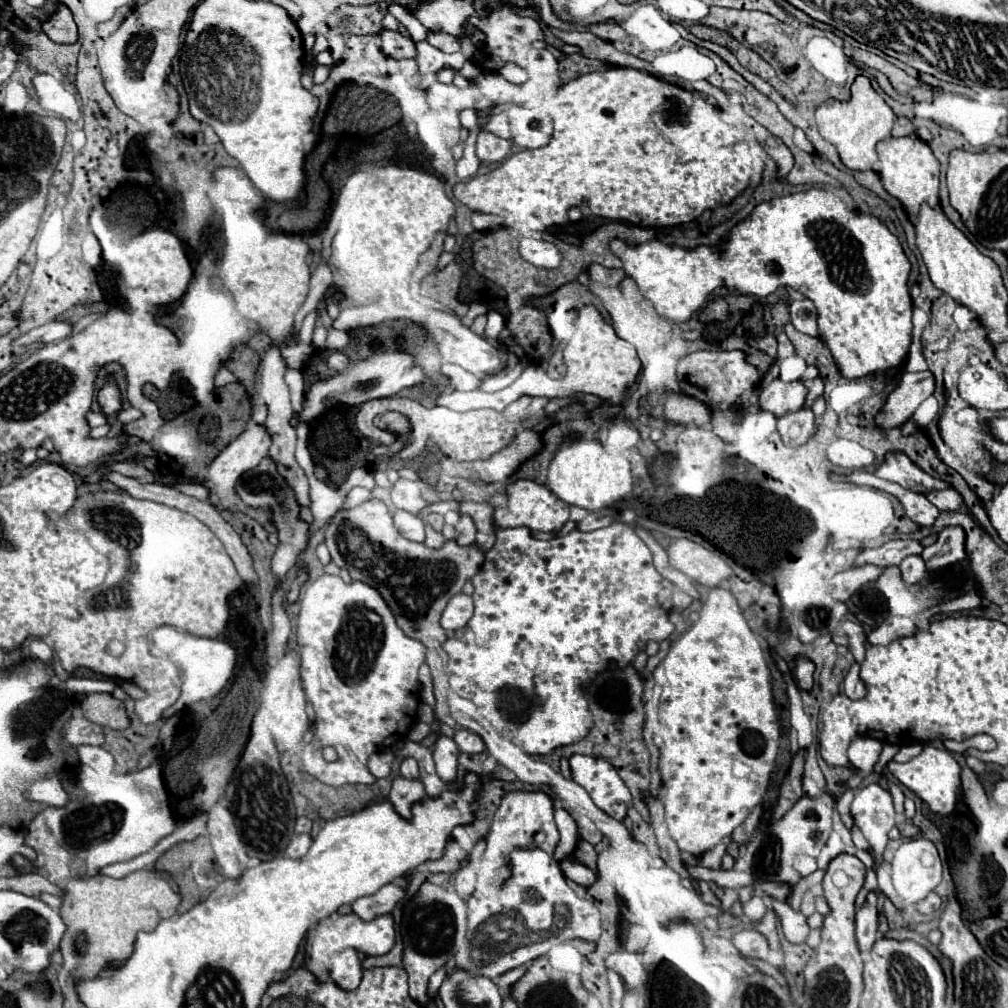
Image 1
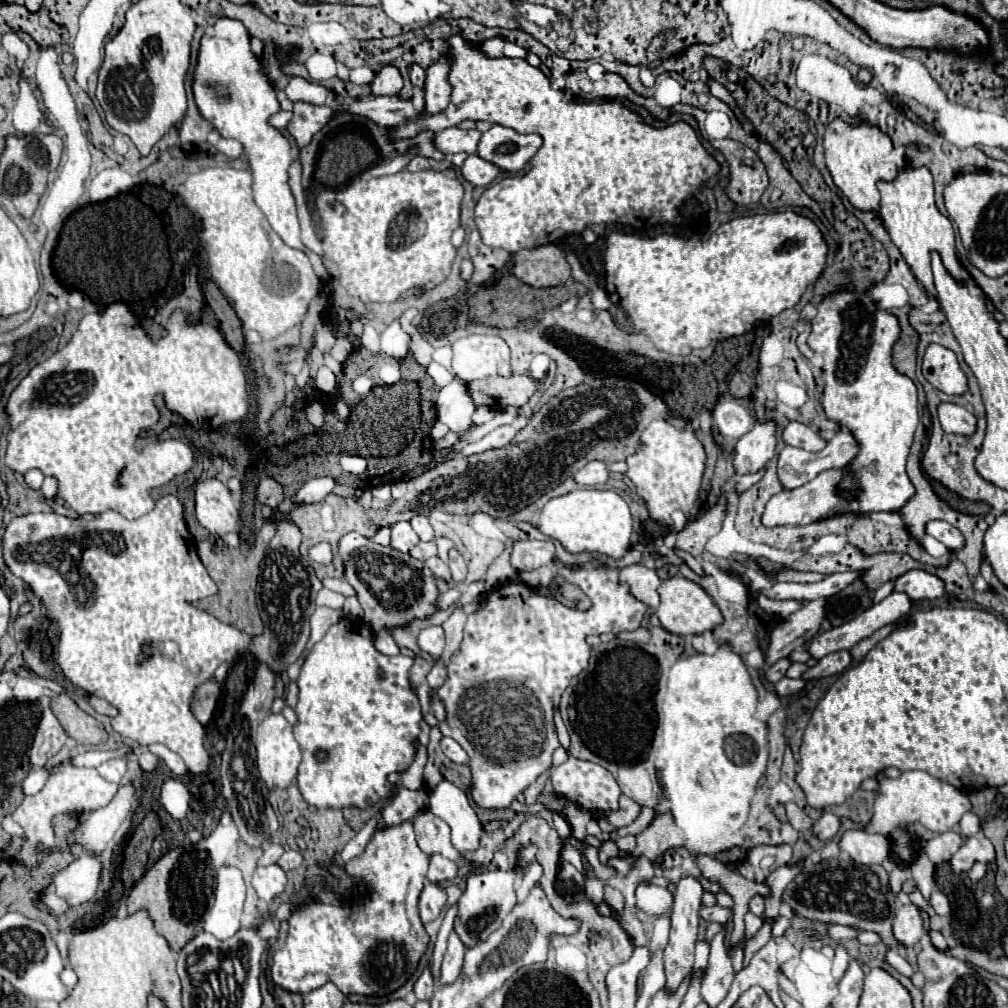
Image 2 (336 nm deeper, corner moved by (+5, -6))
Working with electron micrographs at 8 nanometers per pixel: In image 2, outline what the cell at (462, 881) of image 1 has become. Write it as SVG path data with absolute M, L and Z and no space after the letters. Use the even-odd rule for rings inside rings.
M451 931L449 947L445 951L443 965L441 965L441 979L439 979L439 983L447 985L447 983L453 983L457 979L457 975L461 971L461 965L463 965L463 953L465 953L463 941L459 939L459 935L455 935L455 931Z

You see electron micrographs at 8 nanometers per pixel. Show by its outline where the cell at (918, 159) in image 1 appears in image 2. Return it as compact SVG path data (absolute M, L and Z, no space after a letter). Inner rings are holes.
M927 167L921 169L905 169L903 177L897 177L895 183L887 183L887 191L885 191L885 203L889 203L891 207L881 207L879 215L891 235L891 241L899 247L901 255L905 257L907 265L911 267L913 275L917 277L917 281L935 295L933 289L933 275L931 275L931 259L929 259L929 251L939 251L943 265L947 267L947 271L955 277L955 279L963 279L961 277L961 265L959 259L955 255L955 233L951 227L951 221L939 213L937 205L935 205L935 197L933 197L933 181L929 175Z

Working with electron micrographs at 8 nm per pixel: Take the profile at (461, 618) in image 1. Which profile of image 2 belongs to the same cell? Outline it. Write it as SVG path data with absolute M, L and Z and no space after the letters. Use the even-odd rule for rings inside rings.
M433 625L433 627L425 627L423 631L419 631L417 643L423 651L427 651L431 657L439 657L445 645L445 631L441 625Z

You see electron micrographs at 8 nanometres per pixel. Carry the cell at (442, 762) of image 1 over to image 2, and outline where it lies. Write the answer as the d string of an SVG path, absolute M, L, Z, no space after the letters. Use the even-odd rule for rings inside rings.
M443 779L429 793L429 809L449 823L451 841L457 851L473 851L479 847L483 825L465 791Z

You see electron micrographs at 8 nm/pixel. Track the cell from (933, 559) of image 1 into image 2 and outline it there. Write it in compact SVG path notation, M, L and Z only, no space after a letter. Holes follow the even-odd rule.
M911 569L897 577L895 581L897 591L905 591L913 601L937 599L945 593L945 583L935 573L923 569Z

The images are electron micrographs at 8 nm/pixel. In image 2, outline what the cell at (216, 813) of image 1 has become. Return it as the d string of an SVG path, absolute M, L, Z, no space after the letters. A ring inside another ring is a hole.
M221 865L217 869L215 905L211 909L211 917L205 923L205 931L213 933L217 939L233 937L241 925L243 903L245 881L241 871L233 865Z

